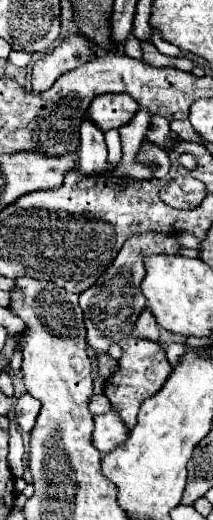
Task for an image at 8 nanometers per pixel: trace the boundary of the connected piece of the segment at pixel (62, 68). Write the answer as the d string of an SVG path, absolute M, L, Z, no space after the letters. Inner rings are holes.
M67 36L53 52L43 56L33 64L33 92L41 94L49 90L55 80L73 70L75 66L83 66L91 58L91 44L85 36Z

